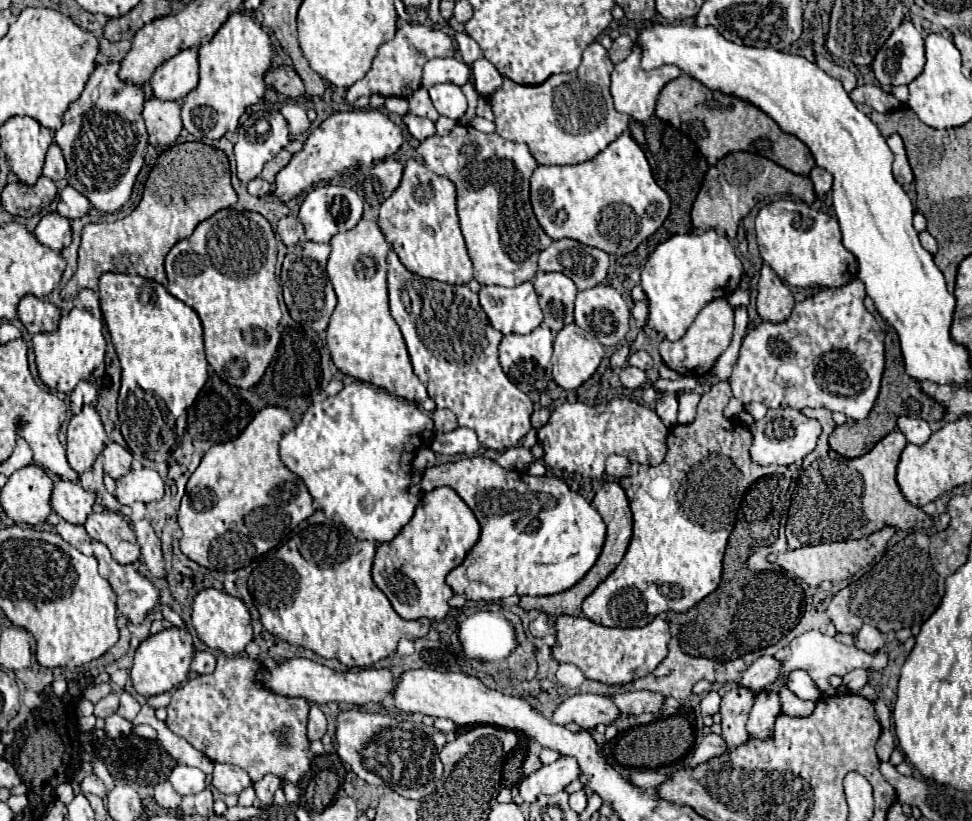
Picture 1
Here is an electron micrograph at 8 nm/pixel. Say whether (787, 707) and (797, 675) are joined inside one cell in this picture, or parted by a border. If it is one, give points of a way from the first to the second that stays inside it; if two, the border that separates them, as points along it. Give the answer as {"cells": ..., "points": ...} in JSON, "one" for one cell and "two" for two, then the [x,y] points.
{"cells":"two","points":[[787,687],[792,692],[794,692],[794,694],[796,694],[796,696],[798,696],[800,700],[817,702]]}

